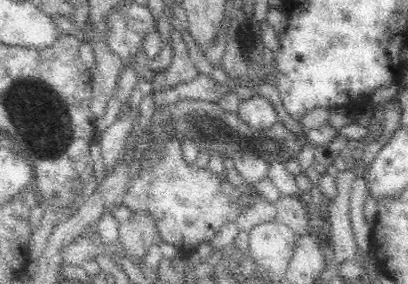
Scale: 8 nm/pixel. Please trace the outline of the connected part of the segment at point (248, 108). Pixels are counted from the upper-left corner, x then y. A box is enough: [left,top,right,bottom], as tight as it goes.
[238,94,279,130]

